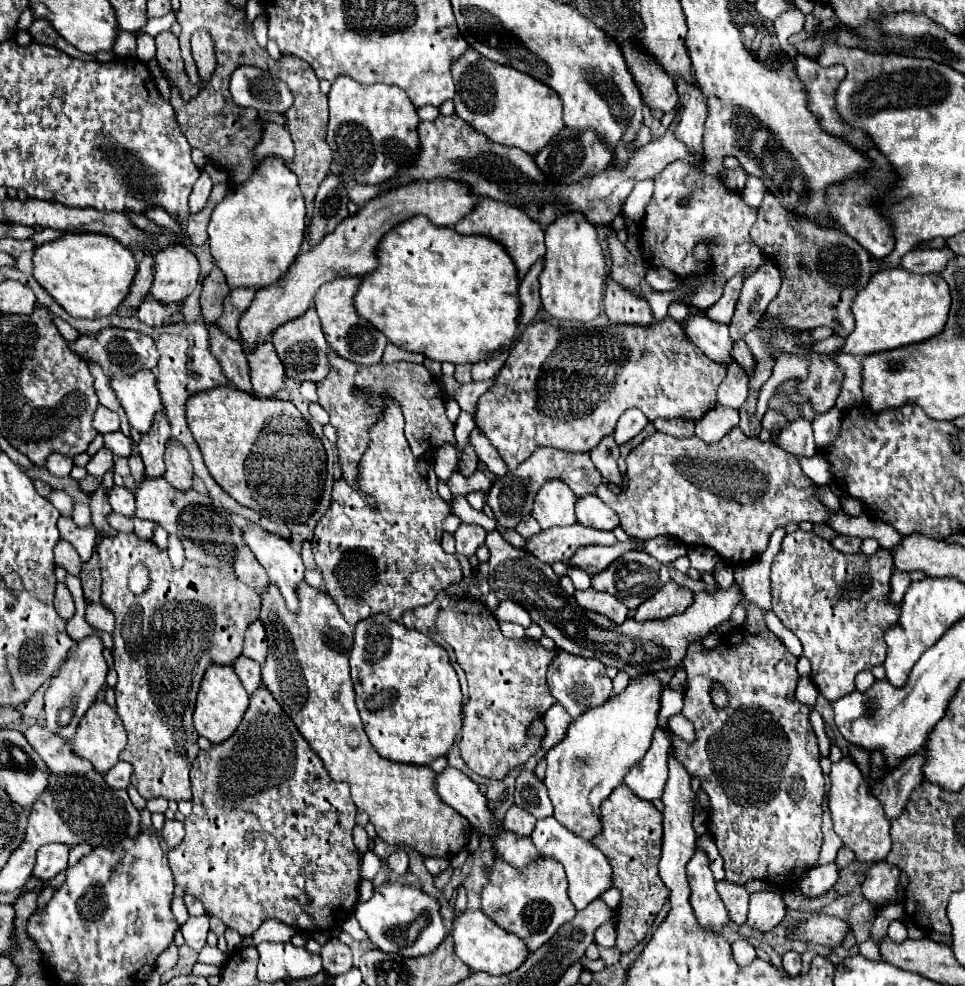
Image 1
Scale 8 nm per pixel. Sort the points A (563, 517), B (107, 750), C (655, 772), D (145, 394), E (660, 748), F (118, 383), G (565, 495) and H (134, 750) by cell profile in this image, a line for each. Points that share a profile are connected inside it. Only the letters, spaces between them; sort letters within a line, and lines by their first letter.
A G
B
C E
D F
H

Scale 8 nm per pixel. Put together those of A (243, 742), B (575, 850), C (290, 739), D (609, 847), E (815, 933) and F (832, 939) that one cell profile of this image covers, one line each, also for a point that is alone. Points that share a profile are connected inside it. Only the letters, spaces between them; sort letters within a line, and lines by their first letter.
A C
B
D
E F

